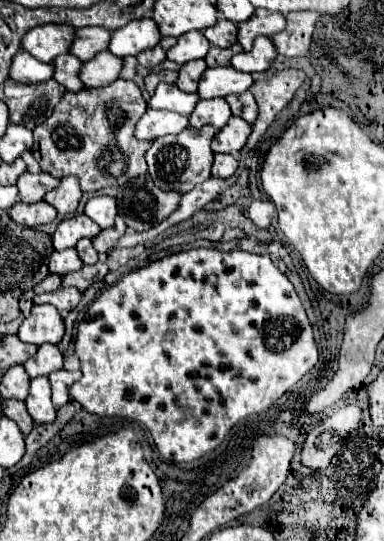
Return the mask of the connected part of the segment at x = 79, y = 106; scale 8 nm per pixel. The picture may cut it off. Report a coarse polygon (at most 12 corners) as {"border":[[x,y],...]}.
{"border":[[128,80],[66,92],[34,128],[40,168],[82,192],[148,172]]}

